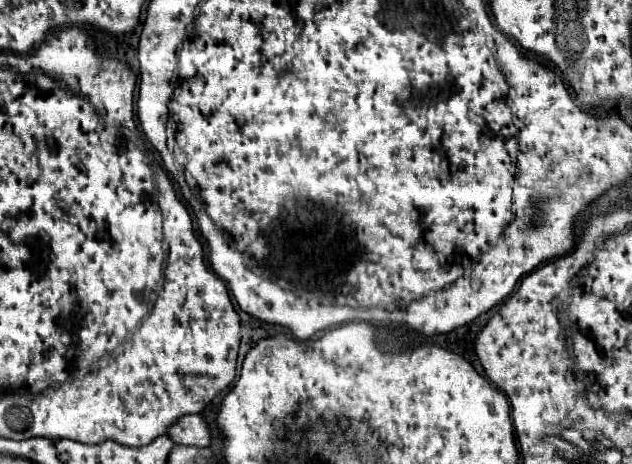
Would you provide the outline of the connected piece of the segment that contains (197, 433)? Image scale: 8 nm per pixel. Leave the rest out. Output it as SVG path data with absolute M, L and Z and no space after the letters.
M189 414L183 416L171 430L167 432L171 438L175 438L177 444L187 444L187 446L209 446L213 440L213 434L209 430L209 424L201 414Z

